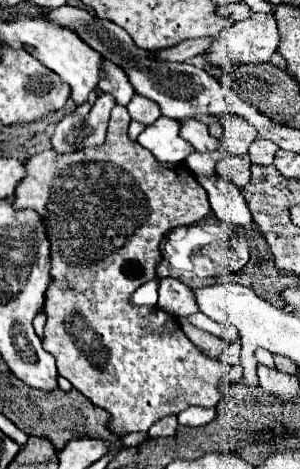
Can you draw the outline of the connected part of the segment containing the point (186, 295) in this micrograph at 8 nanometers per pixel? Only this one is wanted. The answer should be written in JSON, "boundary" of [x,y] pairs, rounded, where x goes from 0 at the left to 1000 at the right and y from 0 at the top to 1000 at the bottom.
{"boundary":[[[580,591],[533,595],[527,655],[587,672],[587,676],[627,676],[627,672],[660,663],[633,612],[620,612],[613,603],[600,603]]]}

